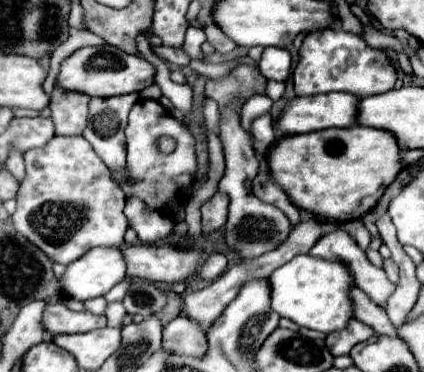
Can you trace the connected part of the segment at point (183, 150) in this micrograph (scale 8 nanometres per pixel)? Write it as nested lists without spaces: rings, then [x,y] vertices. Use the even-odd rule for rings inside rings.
[[[139,99],[135,107],[129,111],[129,123],[125,127],[127,135],[127,169],[123,173],[113,173],[113,179],[121,185],[127,197],[141,197],[151,209],[165,211],[167,203],[175,195],[183,195],[183,187],[187,187],[195,179],[197,161],[195,161],[195,139],[187,125],[179,123],[159,101]],[[161,135],[169,135],[177,141],[177,149],[169,155],[157,149],[157,139]]]

